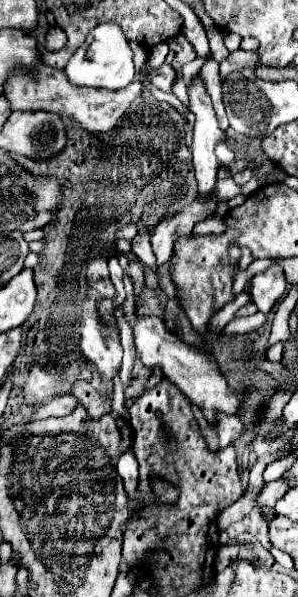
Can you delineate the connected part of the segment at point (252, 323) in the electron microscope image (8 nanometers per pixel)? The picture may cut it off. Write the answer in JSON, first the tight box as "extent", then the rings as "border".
{"extent":[223,313,265,335],"border":[[[255,313],[251,317],[235,317],[225,329],[223,333],[225,335],[243,335],[243,333],[251,333],[251,331],[257,331],[261,325],[265,323],[265,315],[263,313]]]}

